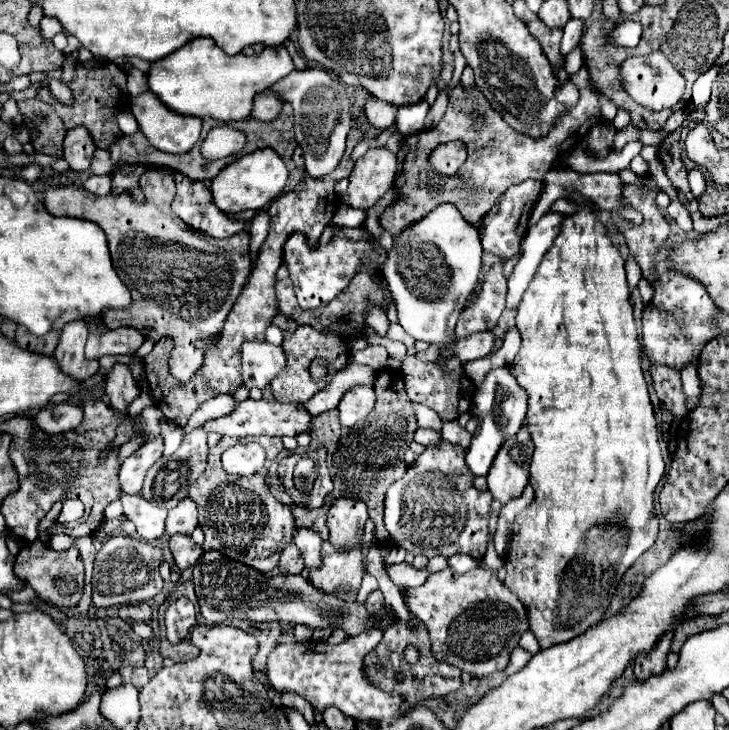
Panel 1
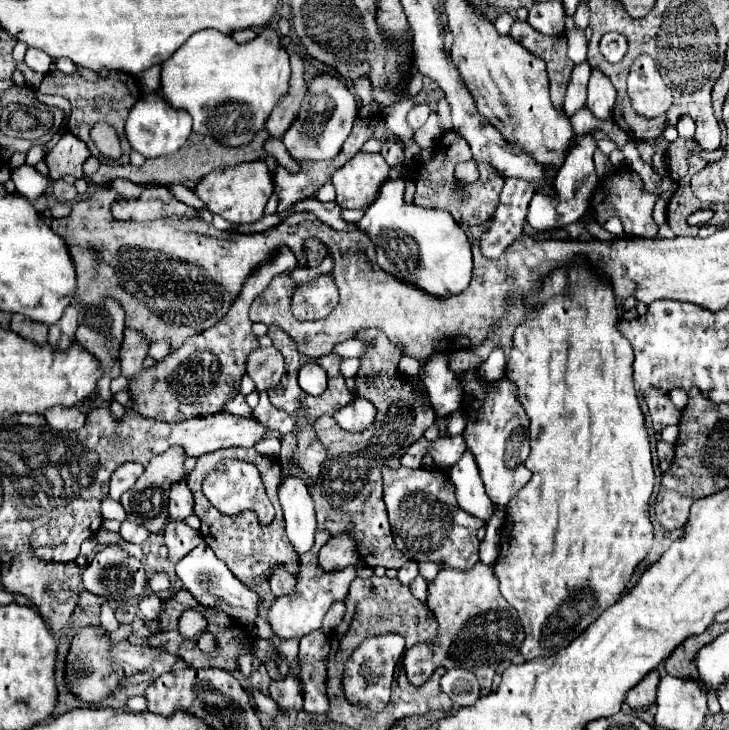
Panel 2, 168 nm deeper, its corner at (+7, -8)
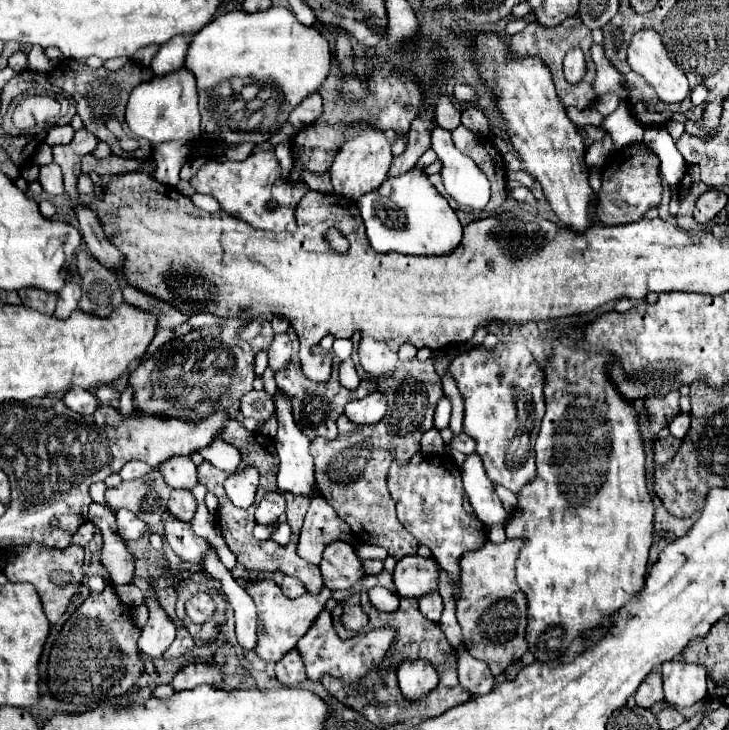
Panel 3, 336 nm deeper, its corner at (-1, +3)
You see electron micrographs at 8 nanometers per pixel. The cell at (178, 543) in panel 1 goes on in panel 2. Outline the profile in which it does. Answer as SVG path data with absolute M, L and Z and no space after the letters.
M171 520L165 526L165 544L169 548L169 560L177 562L189 554L201 542L201 534L189 528L183 520Z

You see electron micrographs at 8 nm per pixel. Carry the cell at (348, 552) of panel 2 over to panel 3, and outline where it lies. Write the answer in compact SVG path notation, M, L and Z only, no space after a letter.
M335 541L325 547L321 561L323 581L329 589L349 589L355 585L355 579L363 577L361 561L355 555L353 545L347 541Z

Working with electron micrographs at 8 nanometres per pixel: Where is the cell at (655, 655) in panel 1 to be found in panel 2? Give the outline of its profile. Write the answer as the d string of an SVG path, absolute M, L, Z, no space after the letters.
M653 670L653 672L649 672L649 676L645 676L645 680L641 680L641 684L637 684L637 688L633 688L633 692L629 692L625 702L633 710L647 710L647 708L651 708L651 704L655 702L657 684L659 684L659 672Z

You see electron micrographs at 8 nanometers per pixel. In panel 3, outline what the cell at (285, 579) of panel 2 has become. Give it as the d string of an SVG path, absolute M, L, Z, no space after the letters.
M285 575L285 577L283 577L283 583L281 583L281 591L283 591L287 597L295 599L295 597L303 595L307 589L305 589L305 585L303 585L301 581L297 581L295 577L289 577L289 575Z

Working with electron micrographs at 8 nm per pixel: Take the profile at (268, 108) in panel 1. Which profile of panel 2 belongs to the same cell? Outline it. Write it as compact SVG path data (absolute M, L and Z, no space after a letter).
M291 52L291 86L289 86L289 94L285 96L285 100L281 100L281 104L277 104L277 108L271 112L265 128L273 138L281 138L289 126L293 124L293 120L297 118L297 112L301 108L301 102L305 100L307 94L307 84L303 86L303 58L297 52Z

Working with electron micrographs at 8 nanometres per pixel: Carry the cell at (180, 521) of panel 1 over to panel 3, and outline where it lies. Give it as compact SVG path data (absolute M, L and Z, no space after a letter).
M171 457L161 467L161 475L173 489L193 489L197 481L197 465L189 457Z

